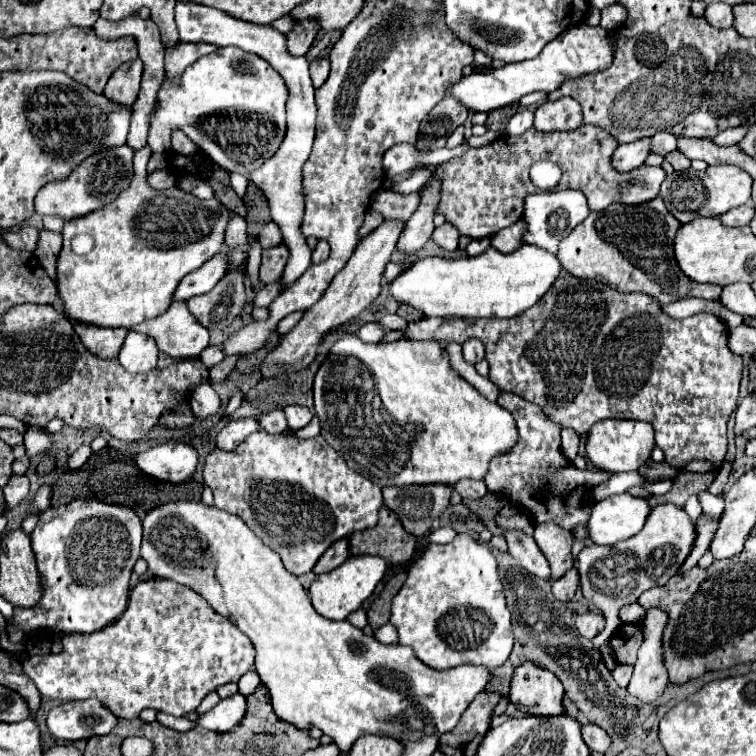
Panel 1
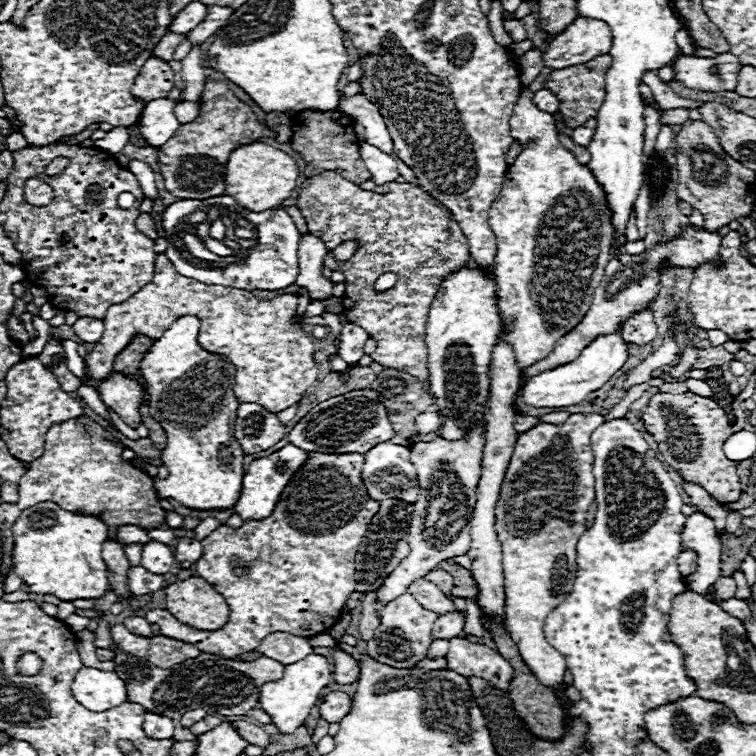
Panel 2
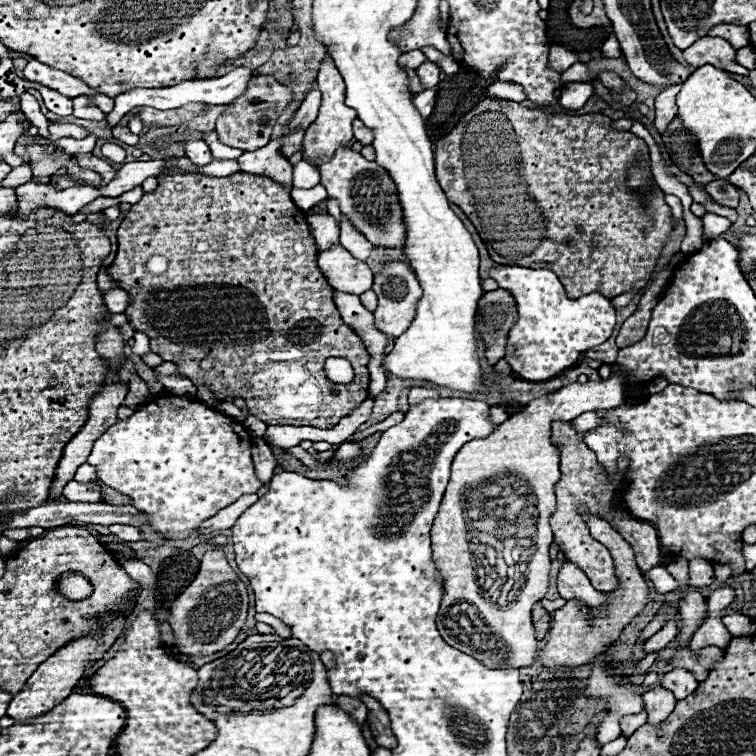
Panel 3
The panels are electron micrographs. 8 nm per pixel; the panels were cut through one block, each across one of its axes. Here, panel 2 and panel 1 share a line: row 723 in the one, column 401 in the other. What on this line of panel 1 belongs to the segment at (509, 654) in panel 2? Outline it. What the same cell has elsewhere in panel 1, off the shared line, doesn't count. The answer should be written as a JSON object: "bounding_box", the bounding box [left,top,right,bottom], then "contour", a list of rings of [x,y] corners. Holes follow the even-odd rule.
{"bounding_box":[350,506,416,564],"contour":[[[386,506],[380,508],[380,520],[372,530],[350,536],[350,554],[376,554],[390,564],[408,564],[416,550],[416,536],[408,534],[398,516]]]}

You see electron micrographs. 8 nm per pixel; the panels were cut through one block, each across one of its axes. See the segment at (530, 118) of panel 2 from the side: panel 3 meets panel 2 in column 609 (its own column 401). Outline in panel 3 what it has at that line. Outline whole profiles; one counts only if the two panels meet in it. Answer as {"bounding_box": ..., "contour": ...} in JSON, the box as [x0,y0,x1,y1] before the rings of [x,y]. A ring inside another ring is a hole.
{"bounding_box":[318,146,410,266],"contour":[[[340,146],[340,148],[334,152],[334,156],[332,156],[328,162],[322,162],[322,164],[318,164],[318,170],[320,170],[320,184],[326,188],[326,192],[328,192],[328,198],[334,198],[334,200],[338,200],[340,212],[342,212],[342,214],[344,214],[344,216],[350,220],[350,224],[352,224],[352,226],[354,226],[354,228],[356,228],[360,234],[364,234],[364,236],[366,236],[366,240],[368,240],[370,244],[398,250],[398,252],[400,252],[400,256],[398,256],[396,260],[400,260],[400,262],[406,262],[406,264],[410,266],[410,262],[408,262],[408,256],[404,254],[404,250],[406,250],[406,226],[404,226],[404,210],[402,210],[402,206],[400,206],[400,200],[398,200],[398,190],[396,190],[396,184],[392,182],[390,174],[388,174],[384,168],[380,168],[376,162],[370,162],[370,160],[362,158],[362,154],[360,154],[360,152],[356,152],[356,150],[352,150],[350,146]]]}

